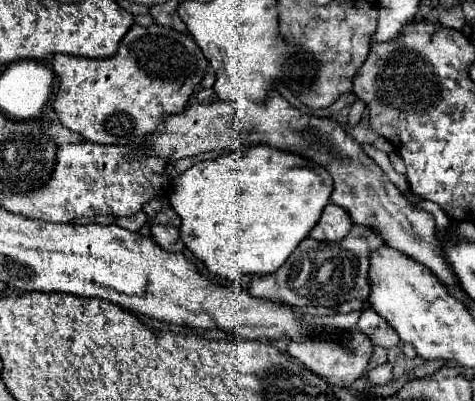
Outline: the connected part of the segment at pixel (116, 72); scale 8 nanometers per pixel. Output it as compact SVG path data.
M155 23L149 27L133 25L121 39L119 53L109 59L85 59L69 55L53 57L53 71L59 77L59 89L53 109L59 121L67 129L79 133L85 141L101 145L141 143L145 135L163 129L163 117L185 111L187 101L195 87L201 83L207 65L209 61L205 59L193 37Z

